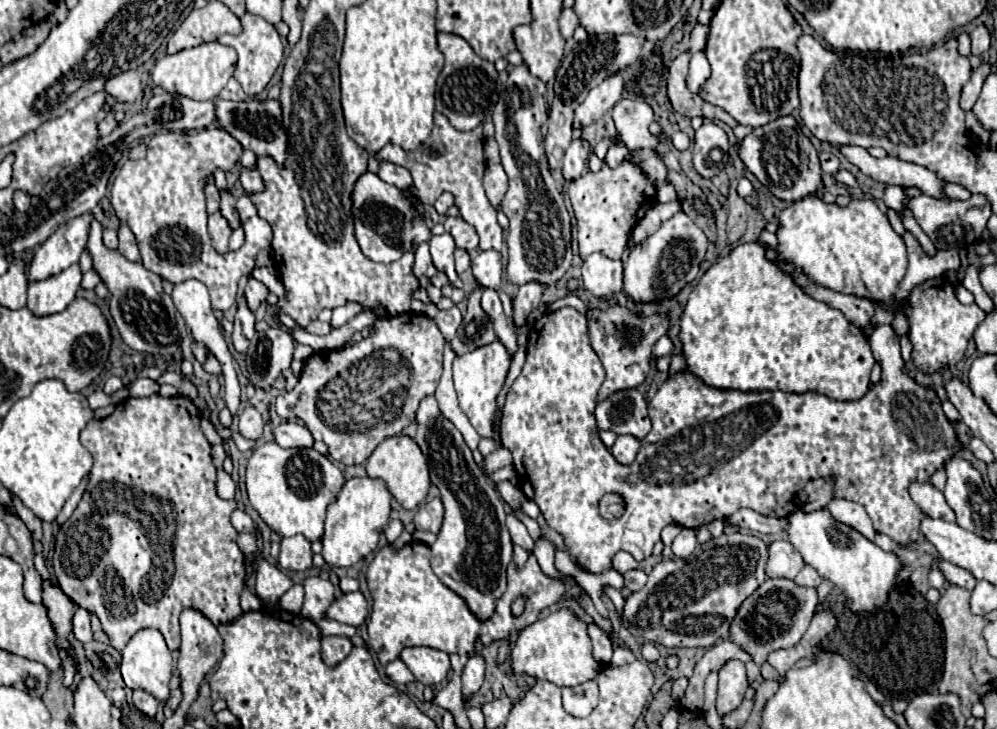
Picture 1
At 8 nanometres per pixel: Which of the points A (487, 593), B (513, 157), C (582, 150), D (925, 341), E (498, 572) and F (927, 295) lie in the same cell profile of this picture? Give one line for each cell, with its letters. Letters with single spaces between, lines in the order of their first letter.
A E
B
C
D F

